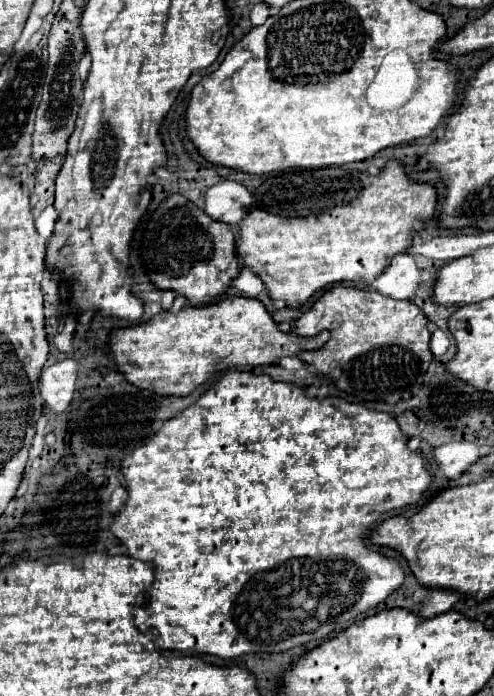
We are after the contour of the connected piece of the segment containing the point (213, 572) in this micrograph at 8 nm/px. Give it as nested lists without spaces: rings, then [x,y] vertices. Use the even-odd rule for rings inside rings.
[[[251,372],[225,374],[195,404],[185,408],[179,416],[167,420],[167,424],[163,424],[153,438],[125,456],[123,476],[127,480],[129,500],[123,512],[115,514],[111,530],[127,546],[129,556],[155,566],[155,582],[145,594],[141,608],[135,612],[137,628],[145,634],[151,634],[155,646],[161,650],[215,654],[221,658],[235,658],[249,652],[285,652],[315,640],[327,640],[349,628],[359,614],[375,608],[389,594],[401,588],[405,580],[401,564],[395,558],[373,550],[369,544],[365,544],[365,538],[381,514],[419,502],[425,490],[429,490],[433,484],[427,456],[421,450],[407,448],[407,438],[391,414],[369,410],[361,404],[345,402],[335,396],[321,400],[309,398],[307,392],[297,384],[275,382],[267,374]]]

